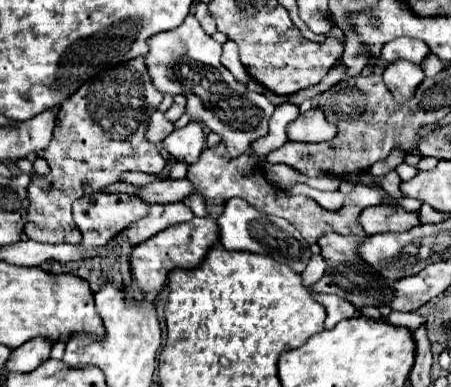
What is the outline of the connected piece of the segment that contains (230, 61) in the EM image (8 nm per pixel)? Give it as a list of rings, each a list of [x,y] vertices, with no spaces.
[[[232,41],[224,43],[224,53],[222,53],[222,63],[228,71],[232,71],[232,75],[236,75],[236,79],[240,79],[240,83],[248,85],[250,83],[250,75],[246,73],[244,65],[238,59],[238,47]]]

